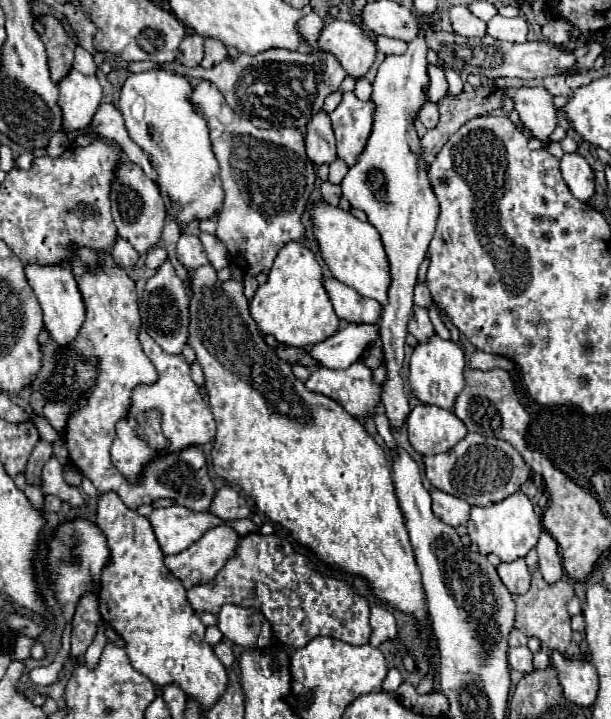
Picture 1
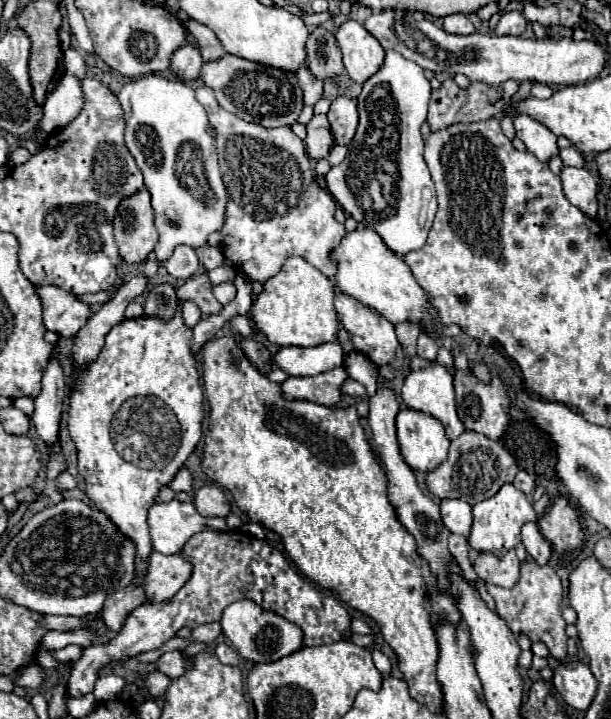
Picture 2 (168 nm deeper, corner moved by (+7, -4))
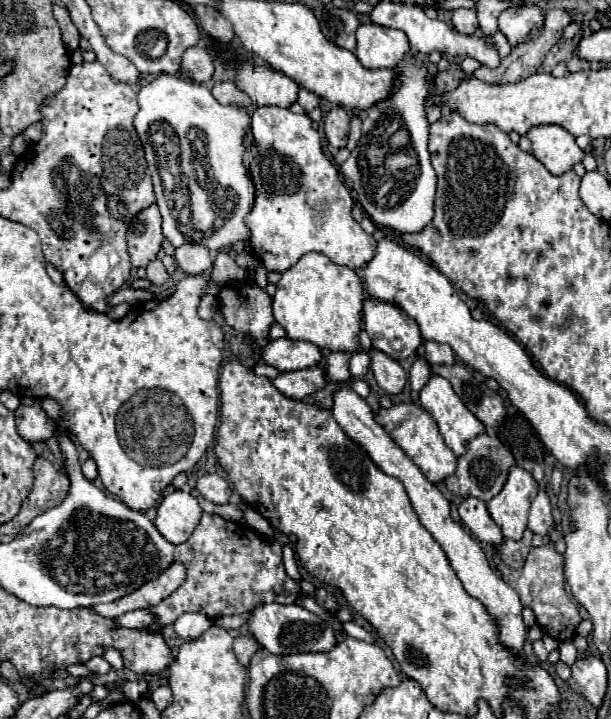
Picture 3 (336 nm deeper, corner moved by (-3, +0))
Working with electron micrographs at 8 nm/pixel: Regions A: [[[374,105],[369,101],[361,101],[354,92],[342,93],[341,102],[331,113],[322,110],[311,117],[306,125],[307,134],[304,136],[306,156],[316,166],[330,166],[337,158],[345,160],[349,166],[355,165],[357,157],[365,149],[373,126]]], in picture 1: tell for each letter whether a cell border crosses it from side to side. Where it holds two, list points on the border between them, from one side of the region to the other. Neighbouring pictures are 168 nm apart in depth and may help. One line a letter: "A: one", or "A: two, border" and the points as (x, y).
A: two, border (328, 114), (335, 138), (335, 151), (338, 157)

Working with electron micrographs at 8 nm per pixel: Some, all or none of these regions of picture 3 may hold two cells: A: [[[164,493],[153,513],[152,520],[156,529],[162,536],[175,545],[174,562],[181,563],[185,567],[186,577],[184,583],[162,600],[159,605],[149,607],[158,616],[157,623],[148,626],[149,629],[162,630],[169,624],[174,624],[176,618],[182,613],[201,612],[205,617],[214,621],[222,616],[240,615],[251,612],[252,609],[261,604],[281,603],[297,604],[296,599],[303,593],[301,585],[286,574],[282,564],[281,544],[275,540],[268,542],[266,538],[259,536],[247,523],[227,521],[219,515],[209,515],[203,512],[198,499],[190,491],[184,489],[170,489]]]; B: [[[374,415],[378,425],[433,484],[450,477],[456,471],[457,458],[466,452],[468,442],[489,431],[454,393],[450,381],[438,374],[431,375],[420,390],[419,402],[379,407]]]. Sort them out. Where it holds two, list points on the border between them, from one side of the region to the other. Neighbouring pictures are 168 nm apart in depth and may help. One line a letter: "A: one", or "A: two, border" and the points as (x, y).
A: two, border (203, 512), (189, 537), (175, 546)
B: two, border (419, 402), (435, 423), (440, 436), (456, 458)

